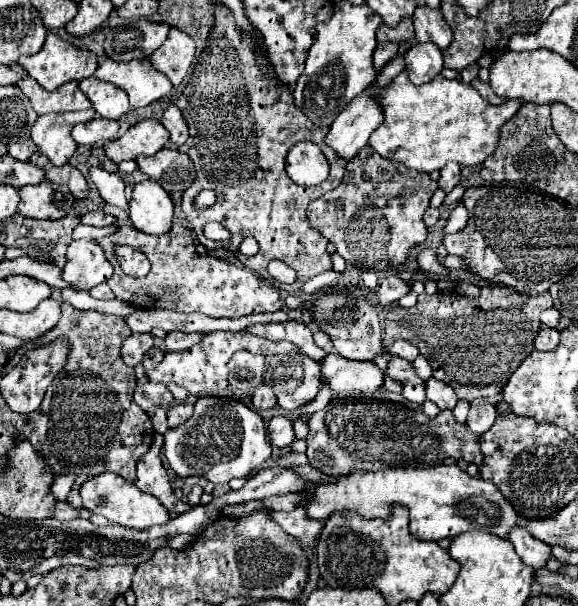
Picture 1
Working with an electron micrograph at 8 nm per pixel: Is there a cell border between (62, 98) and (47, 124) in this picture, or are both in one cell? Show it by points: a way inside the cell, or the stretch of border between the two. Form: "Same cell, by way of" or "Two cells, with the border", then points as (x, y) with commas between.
Two cells, with the border (39, 116), (53, 112), (72, 112), (93, 109)

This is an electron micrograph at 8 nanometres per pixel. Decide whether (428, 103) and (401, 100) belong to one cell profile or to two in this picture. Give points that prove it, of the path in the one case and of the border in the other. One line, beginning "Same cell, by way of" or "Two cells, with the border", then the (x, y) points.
Same cell, by way of (416, 100)

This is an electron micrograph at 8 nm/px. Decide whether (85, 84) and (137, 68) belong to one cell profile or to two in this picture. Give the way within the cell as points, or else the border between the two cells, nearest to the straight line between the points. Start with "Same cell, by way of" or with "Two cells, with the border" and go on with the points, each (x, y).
Two cells, with the border (94, 76), (100, 79), (100, 81), (113, 83), (113, 86), (120, 87), (121, 90), (124, 90), (125, 94), (128, 94), (129, 97), (130, 111)

